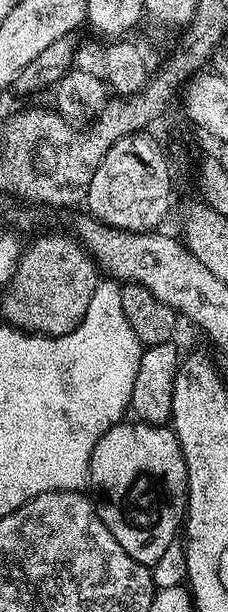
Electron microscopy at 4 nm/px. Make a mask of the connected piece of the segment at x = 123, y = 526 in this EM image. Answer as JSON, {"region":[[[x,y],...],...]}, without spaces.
{"region":[[[123,421],[109,427],[104,437],[96,441],[96,449],[92,449],[88,487],[98,508],[98,516],[112,537],[116,537],[120,549],[137,563],[153,565],[160,561],[164,549],[179,538],[186,518],[186,462],[178,439],[169,426]]]}

